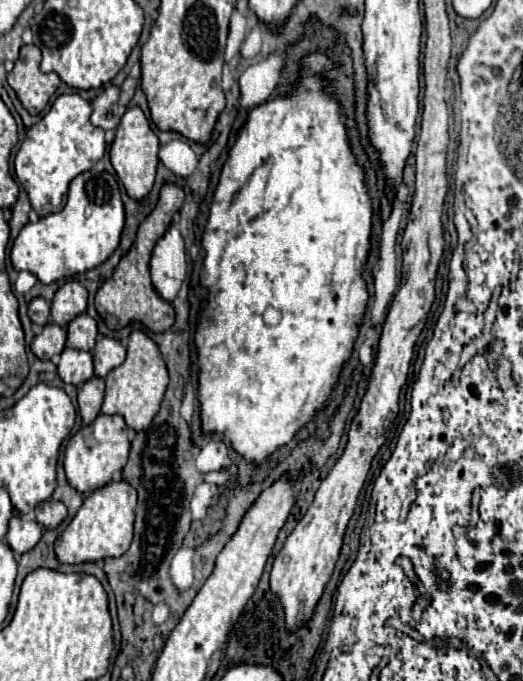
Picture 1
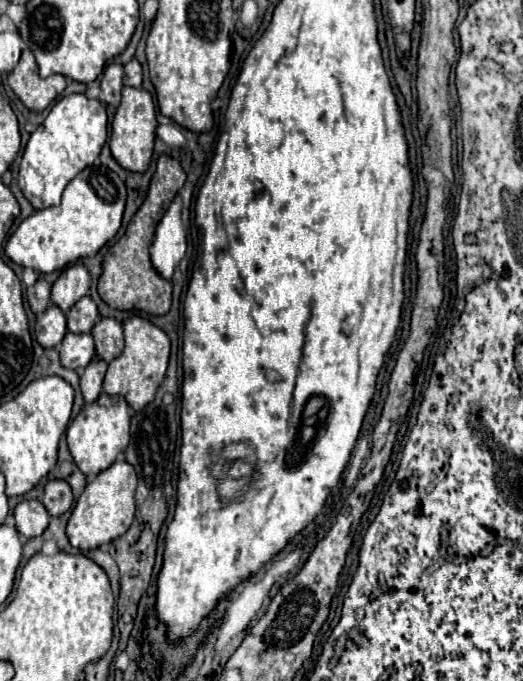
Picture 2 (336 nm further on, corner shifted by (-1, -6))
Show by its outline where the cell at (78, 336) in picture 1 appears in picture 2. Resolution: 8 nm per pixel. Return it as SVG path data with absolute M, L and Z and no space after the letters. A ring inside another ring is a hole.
M83 296L69 312L67 312L67 330L73 334L91 332L95 322L99 320L97 304L91 300L91 296Z

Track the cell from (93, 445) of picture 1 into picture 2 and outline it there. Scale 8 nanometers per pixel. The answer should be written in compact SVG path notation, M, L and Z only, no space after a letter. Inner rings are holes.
M105 392L93 404L85 404L81 408L67 430L67 444L83 474L99 474L103 468L109 468L119 454L123 454L129 444L129 418L129 404L123 400L123 396L107 396Z

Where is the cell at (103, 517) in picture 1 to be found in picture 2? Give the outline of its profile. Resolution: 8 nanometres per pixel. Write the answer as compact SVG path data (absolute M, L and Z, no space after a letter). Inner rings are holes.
M117 460L115 464L111 464L111 468L99 472L93 480L89 480L83 494L77 498L77 504L67 522L67 536L71 544L79 550L93 550L123 536L135 516L135 488L135 468L131 468L127 460Z

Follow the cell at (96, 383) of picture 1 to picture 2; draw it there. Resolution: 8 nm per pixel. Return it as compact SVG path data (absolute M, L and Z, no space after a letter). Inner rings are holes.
M95 358L81 374L81 392L85 398L85 404L91 404L99 398L101 394L101 384L103 376L107 372L107 362L101 358Z

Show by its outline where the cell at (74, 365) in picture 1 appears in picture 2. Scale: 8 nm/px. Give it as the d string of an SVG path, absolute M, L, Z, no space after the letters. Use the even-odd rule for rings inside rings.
M67 332L61 342L61 364L71 370L83 370L95 356L95 346L91 334Z

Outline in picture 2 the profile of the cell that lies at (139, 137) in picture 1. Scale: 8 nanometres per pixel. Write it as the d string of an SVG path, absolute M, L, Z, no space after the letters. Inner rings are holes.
M123 88L123 98L121 104L117 106L113 124L111 124L111 154L115 160L131 172L143 172L149 166L151 154L153 154L153 140L155 140L155 128L157 128L157 118L155 118L155 104L151 94L145 88Z

